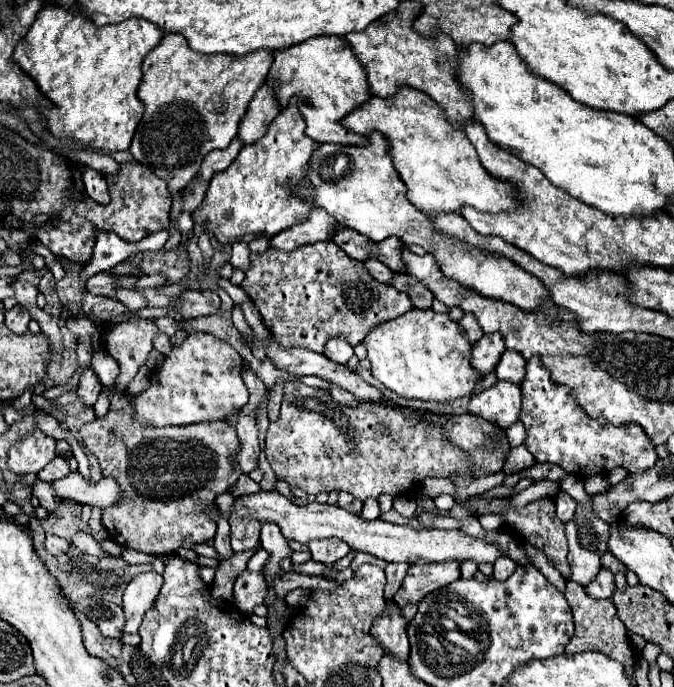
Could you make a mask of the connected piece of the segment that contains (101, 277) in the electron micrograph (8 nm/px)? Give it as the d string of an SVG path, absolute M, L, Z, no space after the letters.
M100 272L96 276L92 276L86 282L86 290L90 294L100 294L106 298L114 298L118 292L118 282L116 282L116 274L112 272Z

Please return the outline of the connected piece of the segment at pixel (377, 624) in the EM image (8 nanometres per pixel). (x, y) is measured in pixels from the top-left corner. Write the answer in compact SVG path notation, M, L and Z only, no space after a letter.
M390 600L390 602L386 602L384 610L374 618L370 632L386 652L390 652L398 658L408 658L406 626L408 626L408 622L402 616L400 606L394 604L394 600Z

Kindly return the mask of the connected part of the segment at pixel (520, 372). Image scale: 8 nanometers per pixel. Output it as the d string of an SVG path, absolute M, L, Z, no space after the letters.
M506 350L496 366L496 376L498 380L510 380L510 382L520 384L524 378L524 366L526 366L526 360L518 356L518 352Z

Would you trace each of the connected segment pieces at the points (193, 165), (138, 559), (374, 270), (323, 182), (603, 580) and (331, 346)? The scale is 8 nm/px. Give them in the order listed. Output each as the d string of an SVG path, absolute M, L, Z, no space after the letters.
M178 32L166 34L144 58L138 98L146 110L136 128L130 154L158 178L166 180L174 198L172 212L182 210L180 190L196 176L204 156L210 150L226 148L238 134L238 124L248 110L248 102L266 80L272 58L268 50L244 56L198 54L188 48L186 38Z
M124 548L121 556L129 564L150 564L156 558L154 555L144 554L132 548Z
M364 260L364 266L366 266L366 270L368 270L378 282L390 284L394 272L392 272L388 266L384 266L380 260Z
M372 132L368 136L368 146L320 144L320 148L312 154L308 168L312 190L310 186L300 188L302 196L310 196L314 206L324 208L338 224L362 232L374 242L398 236L406 246L418 244L438 260L440 270L448 278L466 284L466 288L474 288L474 292L494 300L506 300L524 312L546 312L548 316L558 316L558 306L552 302L550 292L536 276L518 268L500 254L474 248L462 240L438 232L434 222L414 208L414 204L410 204L406 196L408 188L398 176L392 164L388 140L380 132Z
M600 570L598 576L586 586L586 592L592 598L610 598L612 590L614 590L614 574L606 570Z
M336 336L336 338L330 338L326 348L324 348L324 356L338 362L338 364L346 364L354 354L354 348L348 344L346 338L342 336Z

